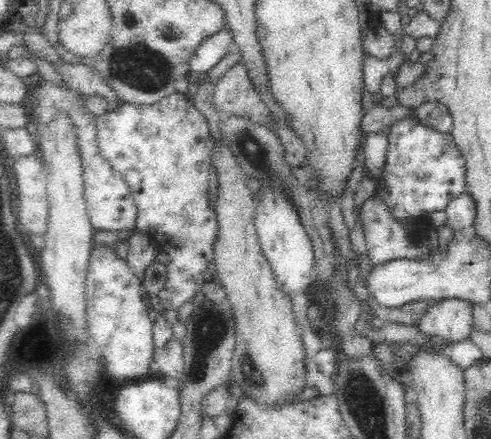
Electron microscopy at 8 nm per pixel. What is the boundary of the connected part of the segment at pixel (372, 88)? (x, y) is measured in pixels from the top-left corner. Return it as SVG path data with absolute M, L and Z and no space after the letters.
M400 52L386 59L373 58L373 56L365 54L363 60L363 90L370 92L370 94L379 92L382 80L388 74L396 73L405 61L408 61L408 56Z

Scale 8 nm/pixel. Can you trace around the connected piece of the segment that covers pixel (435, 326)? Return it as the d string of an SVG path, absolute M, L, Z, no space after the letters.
M442 299L427 308L416 326L427 337L456 343L469 339L474 326L473 310L472 304L466 300Z

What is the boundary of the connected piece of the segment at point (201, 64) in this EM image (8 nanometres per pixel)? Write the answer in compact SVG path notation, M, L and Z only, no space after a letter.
M223 27L216 34L210 34L210 36L207 36L200 42L200 46L198 46L190 58L190 70L196 73L208 72L233 47L232 31Z

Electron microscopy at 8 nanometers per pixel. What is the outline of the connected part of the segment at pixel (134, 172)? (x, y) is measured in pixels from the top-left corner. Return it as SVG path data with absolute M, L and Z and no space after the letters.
M178 91L161 98L154 104L126 104L119 103L113 111L106 111L104 114L97 116L96 118L96 130L98 136L96 136L96 142L98 143L99 151L101 155L110 163L112 169L116 173L120 174L125 180L125 183L129 186L130 192L134 197L134 202L137 212L137 219L135 222L135 231L147 233L154 240L154 245L160 250L160 252L167 254L172 259L168 262L168 274L167 282L164 290L159 293L160 303L164 309L178 310L185 302L193 302L193 297L196 292L202 291L204 282L204 272L207 270L208 263L212 263L214 259L214 241L216 240L216 233L219 229L219 222L217 221L217 214L215 213L214 205L210 204L208 200L208 176L210 176L210 163L211 154L209 142L206 137L209 135L208 123L202 114L194 107L194 103L187 93L179 93Z

